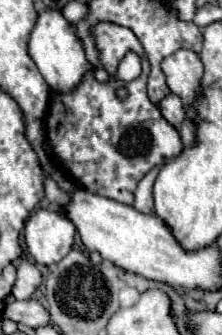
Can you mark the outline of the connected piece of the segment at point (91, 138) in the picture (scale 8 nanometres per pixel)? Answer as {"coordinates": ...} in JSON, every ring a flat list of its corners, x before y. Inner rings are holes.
{"coordinates":[[102,22,94,26,94,40,98,58,110,76,116,74,118,64,128,52,138,54,142,62,142,74,132,82,116,80,112,84,98,84,92,68,84,74,74,90,52,92,46,116,46,138,58,166,70,174,70,180,74,180,80,188,122,204,132,204,136,184,156,164,182,154,184,146,176,128,164,120,160,108,152,104,146,94,146,78,150,66,134,32,118,24],[118,88,126,88,128,96,118,98]]}

